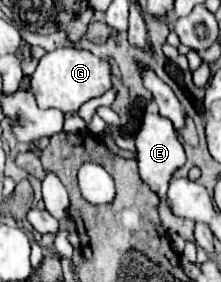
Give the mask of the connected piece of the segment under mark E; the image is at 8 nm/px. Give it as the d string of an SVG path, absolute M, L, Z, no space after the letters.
M145 113L141 127L135 135L135 143L137 143L137 161L139 161L139 175L141 179L159 195L165 197L169 187L169 179L173 177L173 173L183 167L185 163L185 151L181 147L181 143L177 141L177 133L173 129L173 123L169 123L169 119L155 115L155 113Z

